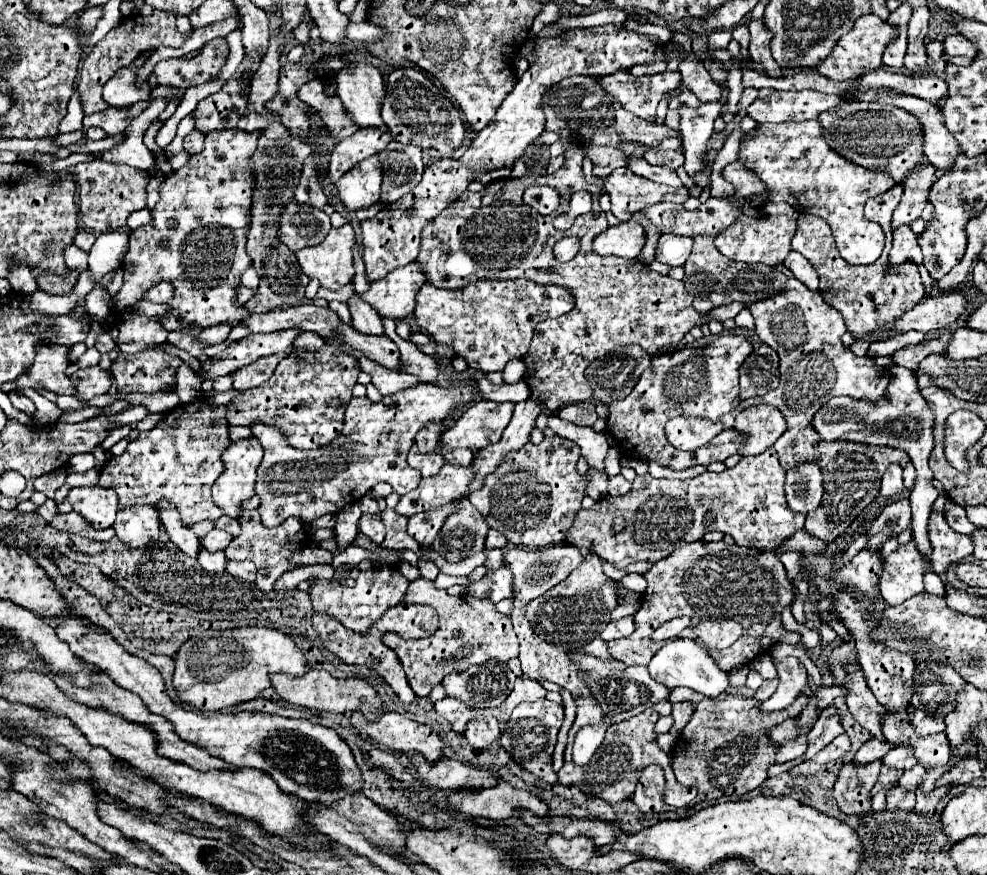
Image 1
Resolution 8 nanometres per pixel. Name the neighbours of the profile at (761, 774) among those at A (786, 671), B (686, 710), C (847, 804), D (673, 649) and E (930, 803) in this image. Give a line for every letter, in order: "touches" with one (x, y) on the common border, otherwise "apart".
A: touches (777, 710)
B: touches (691, 714)
C: apart
D: touches (698, 691)
E: apart

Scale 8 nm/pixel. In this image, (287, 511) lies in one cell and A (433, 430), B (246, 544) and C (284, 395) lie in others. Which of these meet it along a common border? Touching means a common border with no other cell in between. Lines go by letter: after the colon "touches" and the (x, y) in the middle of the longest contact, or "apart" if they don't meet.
A: touches (423, 426)
B: touches (281, 522)
C: touches (304, 448)

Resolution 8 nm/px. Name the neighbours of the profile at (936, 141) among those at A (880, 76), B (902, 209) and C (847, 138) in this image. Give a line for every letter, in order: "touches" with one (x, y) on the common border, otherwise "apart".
A: touches (894, 92)
B: touches (931, 163)
C: touches (901, 109)

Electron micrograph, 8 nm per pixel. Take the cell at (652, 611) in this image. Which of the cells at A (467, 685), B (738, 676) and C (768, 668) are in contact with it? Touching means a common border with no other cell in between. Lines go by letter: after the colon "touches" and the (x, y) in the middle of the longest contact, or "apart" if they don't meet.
A: apart
B: touches (738, 666)
C: touches (757, 655)

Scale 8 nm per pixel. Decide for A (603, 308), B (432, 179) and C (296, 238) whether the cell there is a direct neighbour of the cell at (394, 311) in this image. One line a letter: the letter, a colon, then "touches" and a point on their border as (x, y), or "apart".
A: touches (423, 269)
B: touches (393, 269)
C: apart

